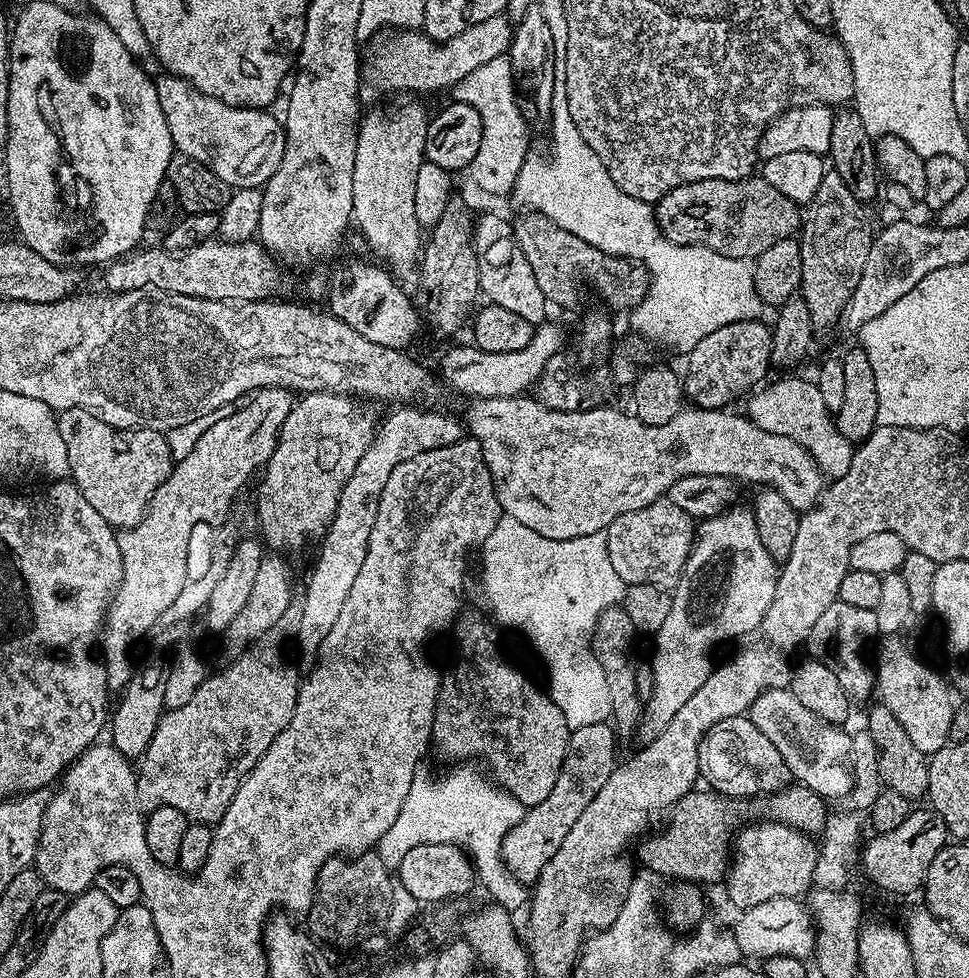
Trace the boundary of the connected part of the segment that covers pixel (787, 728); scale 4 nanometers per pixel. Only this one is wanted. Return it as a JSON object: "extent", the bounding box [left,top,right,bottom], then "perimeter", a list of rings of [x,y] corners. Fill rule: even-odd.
{"extent":[750,688,852,801],"perimeter":[[[771,688],[764,692],[750,709],[750,718],[770,742],[774,742],[774,750],[782,754],[782,762],[786,762],[793,781],[803,787],[817,792],[825,801],[843,801],[852,791],[852,770],[850,757],[852,754],[852,737],[843,727],[826,724],[819,720],[788,688]]]}

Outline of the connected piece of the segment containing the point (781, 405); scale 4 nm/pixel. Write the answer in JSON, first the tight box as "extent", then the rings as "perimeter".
{"extent":[746,376,853,481],"perimeter":[[[792,376],[789,380],[780,380],[759,392],[751,397],[753,400],[746,409],[749,420],[770,434],[780,434],[801,444],[812,455],[821,473],[829,481],[842,478],[842,474],[850,470],[853,441],[842,438],[842,434],[836,428],[833,413],[826,410],[826,404],[822,402],[822,394],[815,382],[811,379],[799,380],[798,377]]]}

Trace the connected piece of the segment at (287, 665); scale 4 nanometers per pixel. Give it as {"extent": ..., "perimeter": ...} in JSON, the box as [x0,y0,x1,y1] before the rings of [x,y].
{"extent":[136,602,301,825],"perimeter":[[[294,602],[284,614],[282,618],[272,627],[272,631],[267,636],[256,641],[247,652],[244,652],[237,660],[231,661],[227,665],[225,672],[220,672],[217,676],[209,675],[203,682],[202,686],[198,686],[198,690],[194,693],[194,698],[190,698],[190,702],[186,702],[186,706],[178,706],[171,710],[165,711],[154,730],[154,736],[150,740],[148,749],[144,755],[138,760],[138,771],[136,772],[136,801],[140,803],[140,811],[147,814],[158,810],[162,806],[174,806],[174,810],[178,810],[183,814],[189,822],[198,824],[215,825],[220,821],[225,810],[230,806],[230,802],[234,798],[234,794],[238,790],[241,780],[247,776],[249,770],[262,758],[262,754],[266,754],[266,750],[270,750],[270,746],[274,742],[274,738],[278,738],[278,734],[286,725],[292,721],[292,716],[296,712],[296,699],[300,693],[301,677],[296,677],[296,668],[290,661],[284,657],[284,652],[280,649],[280,636],[295,637],[298,626],[300,625],[300,604]]]}

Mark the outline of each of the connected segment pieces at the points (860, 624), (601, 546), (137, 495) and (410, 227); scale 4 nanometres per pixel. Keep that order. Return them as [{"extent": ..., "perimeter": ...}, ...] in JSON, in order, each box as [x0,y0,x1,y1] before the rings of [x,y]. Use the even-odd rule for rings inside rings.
[{"extent":[806,598,877,701],"perimeter":[[[839,598],[823,612],[818,622],[814,622],[814,630],[810,630],[806,641],[807,655],[822,662],[822,666],[828,667],[838,677],[838,683],[842,685],[849,701],[864,700],[876,692],[876,674],[870,660],[864,657],[864,647],[877,633],[876,610],[861,610],[858,606],[849,606]]]},{"extent":[484,515,626,729],"perimeter":[[[501,515],[498,526],[484,539],[484,600],[492,611],[491,619],[497,625],[517,628],[536,647],[544,668],[548,671],[546,691],[562,710],[569,729],[603,724],[612,715],[610,690],[606,687],[606,674],[592,655],[590,641],[596,623],[607,608],[617,607],[623,601],[626,587],[610,563],[608,542],[603,535],[583,536],[573,540],[551,540],[534,534],[530,526],[522,526],[518,518]]]},{"extent":[58,408,174,530],"perimeter":[[[86,408],[63,409],[58,416],[58,430],[62,434],[62,442],[66,442],[66,458],[70,458],[70,479],[72,483],[78,486],[78,490],[82,490],[82,498],[86,498],[86,502],[90,502],[90,506],[94,506],[94,510],[98,510],[98,514],[102,514],[102,518],[106,518],[106,522],[111,524],[113,529],[123,530],[132,528],[137,522],[143,520],[145,512],[148,511],[148,501],[163,486],[174,467],[167,435],[162,432],[155,432],[149,428],[111,428],[105,420],[100,419],[96,413],[89,412]]]},{"extent":[352,104,429,273],"perimeter":[[[408,104],[397,112],[380,112],[377,116],[365,115],[356,134],[352,220],[360,227],[360,232],[364,235],[365,242],[372,247],[373,254],[381,256],[385,260],[383,263],[393,273],[408,272],[411,268],[413,271],[422,255],[422,226],[414,214],[414,189],[418,183],[418,170],[426,163],[424,151],[429,119],[429,115],[425,115],[418,105]]]}]

